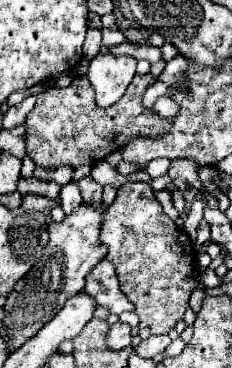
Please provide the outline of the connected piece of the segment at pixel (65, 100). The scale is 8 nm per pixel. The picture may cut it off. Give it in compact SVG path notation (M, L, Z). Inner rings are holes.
M151 74L135 76L125 96L109 108L99 108L95 104L95 92L85 76L75 78L67 88L49 88L37 96L35 108L25 120L25 138L27 154L35 160L37 166L57 168L57 166L83 166L97 164L105 160L107 154L121 150L125 142L137 136L161 136L169 130L169 120L161 118L153 110L143 108L141 100L145 90L155 84Z

